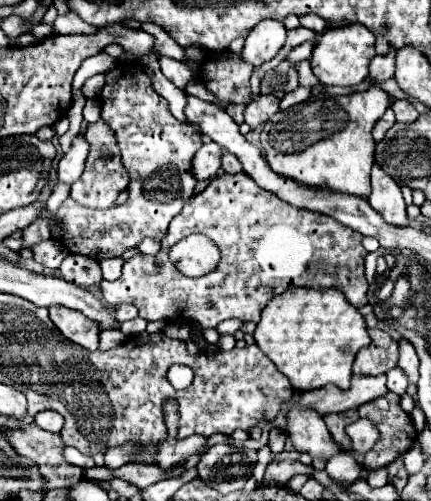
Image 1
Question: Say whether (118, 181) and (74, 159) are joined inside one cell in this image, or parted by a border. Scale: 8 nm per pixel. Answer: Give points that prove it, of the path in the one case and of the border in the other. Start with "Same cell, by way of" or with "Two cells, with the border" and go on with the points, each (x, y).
Two cells, with the border (71, 186), (82, 176), (82, 173), (85, 169), (85, 162), (87, 161), (90, 152), (90, 144), (86, 141), (84, 130)

